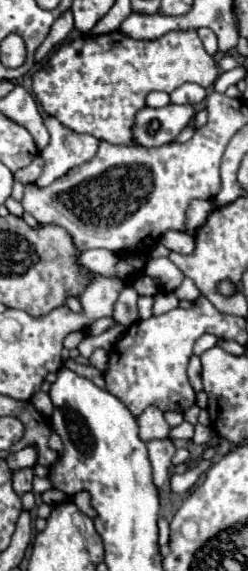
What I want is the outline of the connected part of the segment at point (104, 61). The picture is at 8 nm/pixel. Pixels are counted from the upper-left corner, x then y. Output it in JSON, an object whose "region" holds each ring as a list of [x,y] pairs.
{"region":[[[114,31],[106,35],[80,35],[72,43],[66,43],[58,51],[54,51],[48,57],[46,65],[34,73],[34,95],[38,97],[42,109],[48,115],[56,117],[64,127],[76,133],[94,135],[100,141],[132,145],[134,119],[136,113],[146,107],[146,95],[150,91],[172,93],[184,83],[198,83],[202,87],[210,87],[216,77],[218,67],[202,47],[196,31],[172,31],[156,41],[138,41],[122,35],[122,31]]]}

